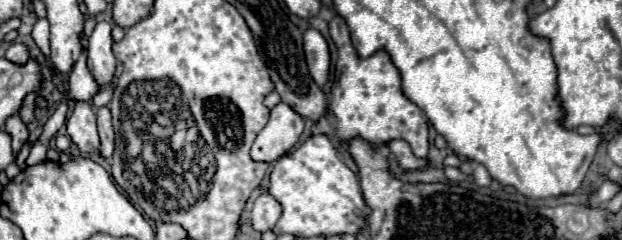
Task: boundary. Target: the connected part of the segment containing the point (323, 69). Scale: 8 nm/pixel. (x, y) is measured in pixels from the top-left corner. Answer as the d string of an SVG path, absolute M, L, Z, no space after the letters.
M306 29L304 53L306 53L306 61L310 65L312 79L320 87L324 87L324 83L328 81L328 73L330 73L330 51L328 51L328 43L320 31Z

